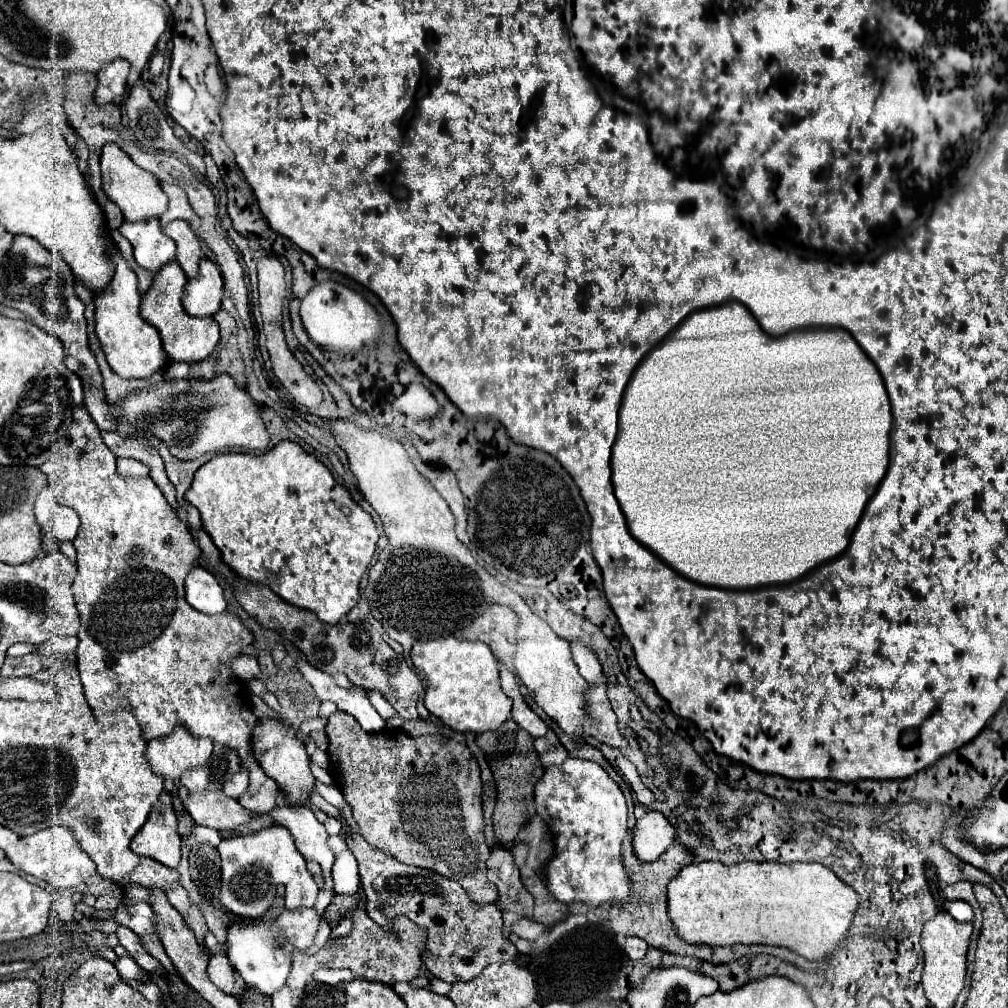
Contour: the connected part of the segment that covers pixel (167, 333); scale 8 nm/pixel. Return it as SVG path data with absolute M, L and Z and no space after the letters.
M177 261L163 265L155 275L153 285L141 299L141 317L145 321L149 321L153 327L157 327L157 331L161 335L163 351L167 353L169 359L197 363L197 361L207 359L211 355L211 351L215 349L215 345L219 341L219 325L211 317L199 319L199 317L191 317L185 313L185 309L181 305L185 283L187 283L187 277Z

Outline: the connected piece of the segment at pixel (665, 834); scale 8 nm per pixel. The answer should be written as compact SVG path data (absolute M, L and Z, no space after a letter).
M647 811L637 819L633 847L641 861L659 859L675 843L675 827L659 811Z

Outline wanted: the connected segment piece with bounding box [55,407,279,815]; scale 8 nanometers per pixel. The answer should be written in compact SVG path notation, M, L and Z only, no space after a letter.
M85 407L73 411L73 421L67 429L65 441L57 449L57 501L77 511L81 519L79 533L73 541L77 549L77 577L73 593L81 617L77 669L85 687L85 697L98 720L115 725L115 719L124 711L131 711L147 741L169 735L175 725L185 725L193 735L209 737L229 749L235 749L241 765L249 771L249 787L239 797L239 803L261 815L275 807L279 795L277 783L265 775L253 757L251 735L257 717L251 711L249 689L231 671L231 659L241 655L241 649L253 641L251 631L239 621L237 615L225 611L221 615L205 615L195 611L185 601L183 581L199 559L199 547L191 531L179 521L177 513L169 507L159 487L151 477L123 479L115 471L117 457L107 449L101 439L99 427Z

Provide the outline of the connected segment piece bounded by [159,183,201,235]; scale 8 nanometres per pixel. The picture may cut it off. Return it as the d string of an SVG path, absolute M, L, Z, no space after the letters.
M163 183L161 187L163 187L163 191L165 191L167 197L169 197L169 209L159 217L161 225L165 227L169 221L183 219L183 221L187 221L187 223L193 227L193 231L197 231L197 235L199 235L201 219L197 217L197 213L193 213L193 209L191 209L191 205L189 205L189 201L187 201L187 193L185 193L179 185Z

